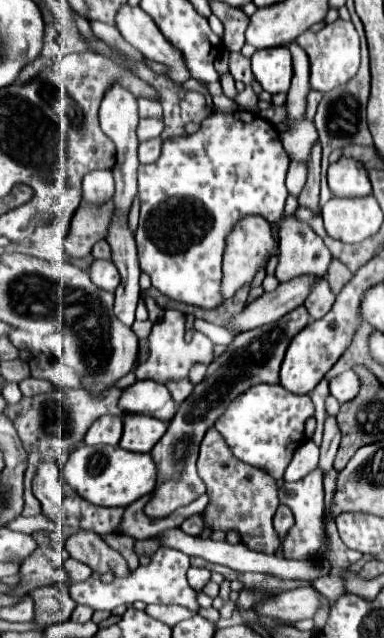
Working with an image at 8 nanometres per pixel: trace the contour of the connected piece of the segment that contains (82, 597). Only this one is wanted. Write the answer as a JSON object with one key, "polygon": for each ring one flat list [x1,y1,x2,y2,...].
{"polygon":[[160,547,152,555,148,565,140,565,128,577,114,579,110,585,104,585,100,579,90,577,82,583,72,585,70,595,76,603,90,605,96,611,100,611,100,609,112,611,118,605,132,605,134,601,142,601,142,603,160,603,160,605,182,605,182,607,198,613,198,609,200,609,200,605,196,601,198,593,186,581,188,567,190,567,190,557,188,555,184,555,182,551,176,551,172,547]]}

